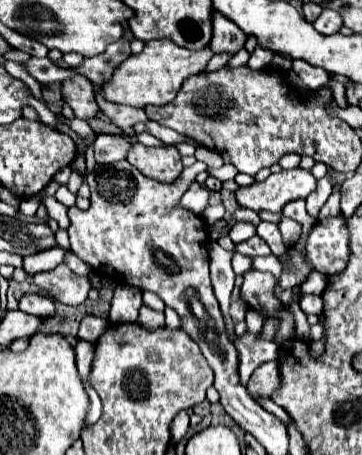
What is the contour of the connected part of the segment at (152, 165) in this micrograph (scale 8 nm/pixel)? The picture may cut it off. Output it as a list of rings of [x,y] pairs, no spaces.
[[[132,144],[126,160],[142,174],[158,182],[174,182],[182,172],[182,160],[176,146],[142,146]]]

